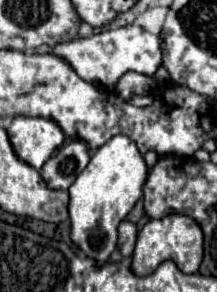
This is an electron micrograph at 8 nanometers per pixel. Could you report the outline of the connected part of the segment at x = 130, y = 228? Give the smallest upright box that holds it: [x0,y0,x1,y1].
[118,220,138,258]

